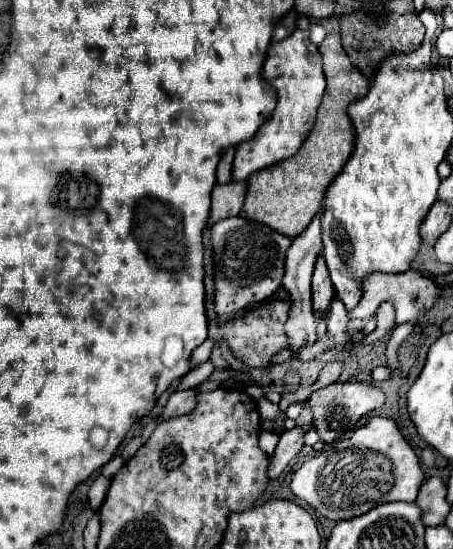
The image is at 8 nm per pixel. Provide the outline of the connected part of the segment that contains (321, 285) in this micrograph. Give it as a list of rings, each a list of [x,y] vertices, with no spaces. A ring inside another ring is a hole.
[[[319,257],[313,271],[313,309],[319,313],[327,313],[333,297],[335,297],[335,291],[329,281],[327,267],[323,263],[323,257]]]

